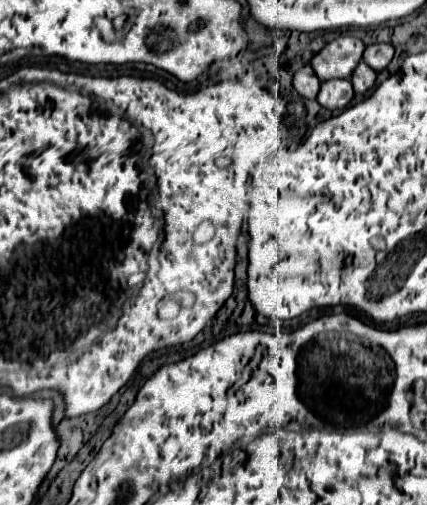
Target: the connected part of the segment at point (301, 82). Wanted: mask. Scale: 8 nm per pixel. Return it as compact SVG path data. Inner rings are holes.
M305 66L303 70L299 70L295 76L293 76L293 88L299 92L301 98L307 98L307 100L313 100L319 92L319 78L313 74L311 66Z

